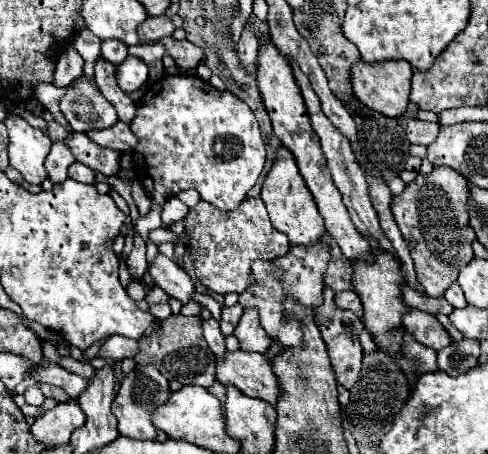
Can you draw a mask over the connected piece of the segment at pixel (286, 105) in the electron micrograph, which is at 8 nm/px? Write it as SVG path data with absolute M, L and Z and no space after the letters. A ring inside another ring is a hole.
M264 37L260 39L260 49L258 49L258 73L256 73L256 83L258 83L258 91L260 91L260 97L264 101L264 107L270 115L270 121L272 121L272 129L274 129L274 135L282 141L282 145L286 149L292 151L292 155L296 157L298 161L298 169L300 169L300 175L304 177L310 193L314 195L314 201L318 205L318 211L320 215L324 217L324 223L326 223L326 231L336 239L338 247L342 249L344 257L350 259L350 261L372 261L372 249L370 249L370 243L368 239L360 237L360 233L356 233L356 227L352 225L350 217L348 217L348 209L346 205L342 203L342 193L336 189L336 185L332 183L332 177L330 177L330 171L326 167L326 157L320 149L320 141L318 141L318 135L314 133L314 129L310 127L310 117L306 113L306 107L304 107L304 99L302 99L302 93L300 93L300 87L296 85L296 79L294 79L294 73L292 73L292 67L290 63L286 61L286 57L276 49L276 45Z

